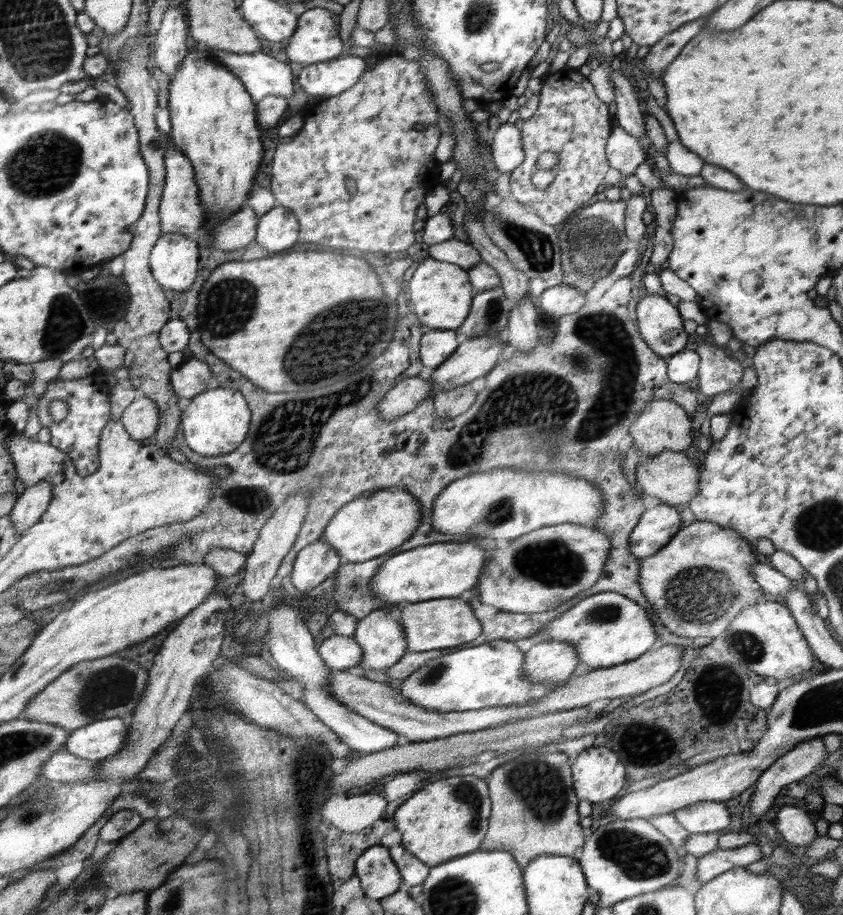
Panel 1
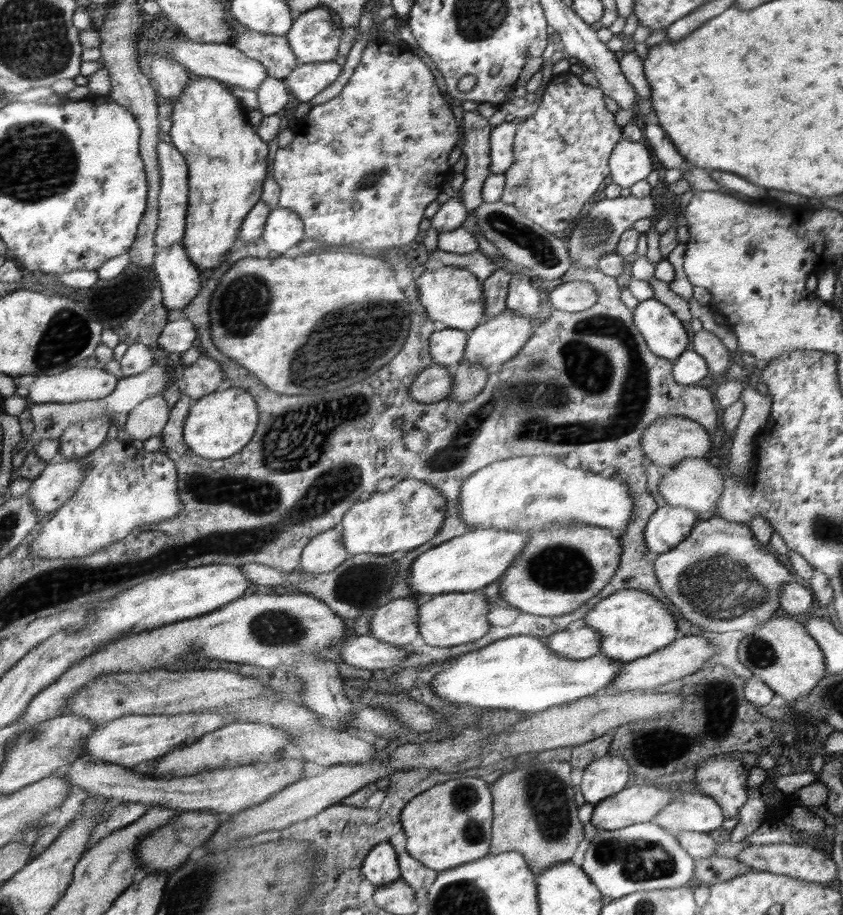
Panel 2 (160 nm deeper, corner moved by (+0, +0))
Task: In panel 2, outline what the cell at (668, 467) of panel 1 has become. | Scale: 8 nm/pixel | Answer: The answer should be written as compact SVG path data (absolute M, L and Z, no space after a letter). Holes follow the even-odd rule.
M686 458L674 467L662 469L663 477L660 479L658 490L668 505L689 508L697 513L706 513L717 505L723 491L724 477L719 467L710 465L707 459ZM670 471L670 473L667 473Z

